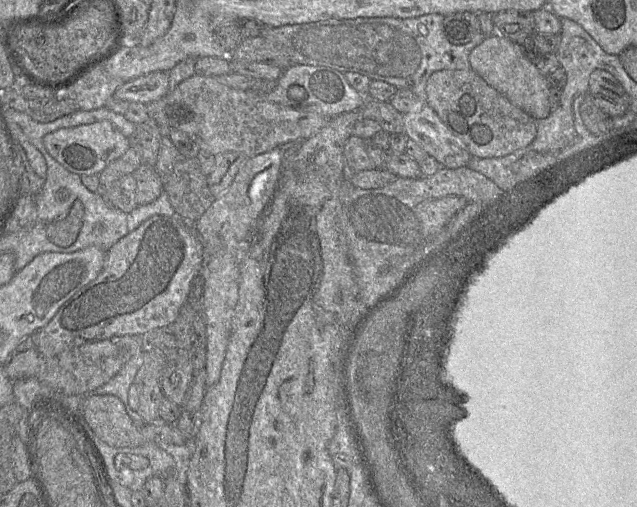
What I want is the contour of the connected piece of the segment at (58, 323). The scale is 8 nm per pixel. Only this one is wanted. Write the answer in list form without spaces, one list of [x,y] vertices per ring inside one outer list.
[[[154,215],[105,251],[98,276],[82,287],[54,317],[34,333],[37,350],[45,358],[53,358],[81,344],[123,335],[146,335],[158,328],[169,327],[186,302],[192,283],[201,272],[203,244],[194,227],[177,216]]]

